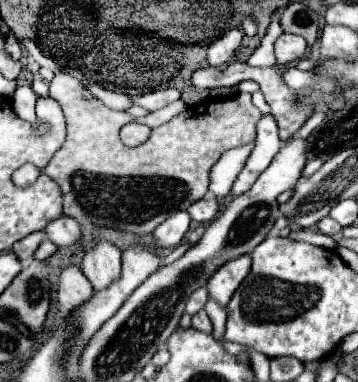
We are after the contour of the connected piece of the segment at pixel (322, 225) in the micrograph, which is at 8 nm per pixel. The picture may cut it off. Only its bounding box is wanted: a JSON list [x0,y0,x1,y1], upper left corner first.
[317,217,341,235]

